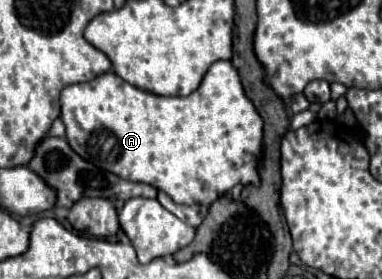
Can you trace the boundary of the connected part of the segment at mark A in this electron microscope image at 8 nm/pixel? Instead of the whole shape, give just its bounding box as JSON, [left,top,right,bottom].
[61,62,263,204]

